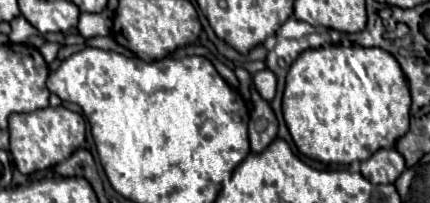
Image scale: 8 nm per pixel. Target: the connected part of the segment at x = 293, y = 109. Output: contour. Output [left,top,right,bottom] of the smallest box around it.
[282,44,411,164]

